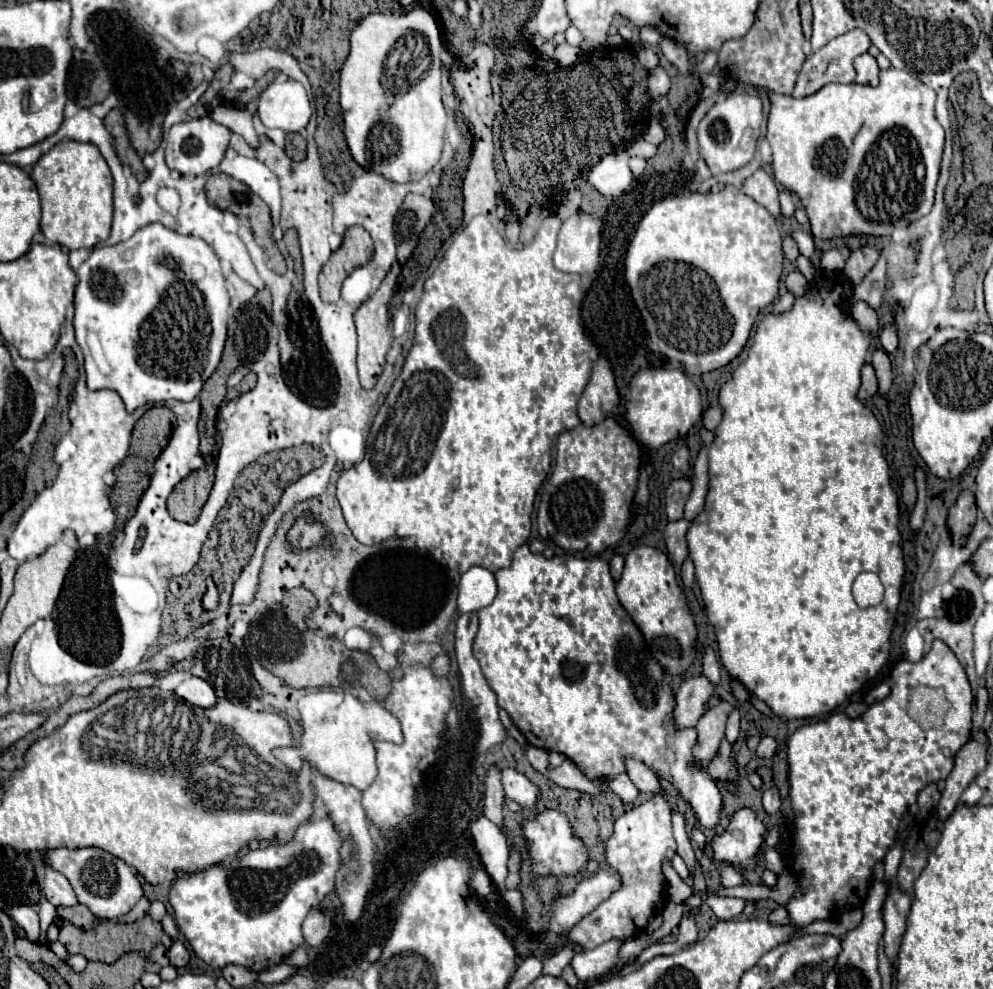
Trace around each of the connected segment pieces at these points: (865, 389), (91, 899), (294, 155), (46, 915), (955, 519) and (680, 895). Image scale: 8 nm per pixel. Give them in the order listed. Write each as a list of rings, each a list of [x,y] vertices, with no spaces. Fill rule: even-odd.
[[[867,363],[861,369],[861,393],[863,395],[875,395],[877,393],[877,377],[875,377],[875,369]]]
[[[95,847],[51,849],[49,867],[53,867],[55,871],[63,873],[69,879],[79,903],[85,905],[95,917],[119,919],[119,917],[127,915],[137,905],[137,901],[143,897],[143,887],[135,875],[135,871],[125,861],[121,861],[117,857],[111,859],[111,853],[107,853],[103,849],[95,849]],[[111,861],[113,861],[113,867],[111,867]]]
[[[287,133],[285,151],[293,161],[303,161],[307,151],[307,141],[301,137],[301,133]]]
[[[43,903],[43,905],[39,905],[39,917],[41,917],[41,943],[47,943],[47,937],[45,937],[45,931],[47,931],[47,927],[55,921],[55,917],[57,917],[57,913],[55,913],[55,907],[51,905],[51,903]]]
[[[965,489],[965,491],[959,493],[955,505],[949,509],[949,519],[947,519],[947,525],[951,529],[953,541],[957,545],[965,543],[965,537],[971,531],[975,519],[977,519],[975,497],[973,497],[973,493],[969,489]]]
[[[669,861],[663,865],[663,869],[665,869],[667,891],[669,891],[669,899],[671,899],[671,901],[679,903],[679,901],[685,901],[687,897],[691,897],[691,895],[697,893],[693,887],[689,887],[689,885],[675,873],[675,869],[673,869],[673,865],[671,865]]]

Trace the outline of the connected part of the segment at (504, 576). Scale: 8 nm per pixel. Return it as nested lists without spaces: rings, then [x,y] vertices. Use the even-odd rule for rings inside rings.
[[[521,545],[515,551],[511,567],[495,573],[495,583],[497,595],[493,603],[477,611],[479,631],[473,639],[473,655],[491,689],[497,693],[499,707],[509,713],[529,745],[565,755],[585,777],[601,785],[625,771],[625,759],[643,761],[655,775],[667,779],[677,789],[679,797],[693,809],[701,827],[715,829],[723,797],[717,783],[693,759],[697,731],[675,727],[675,693],[671,679],[649,653],[631,615],[621,607],[609,563],[599,557],[579,559],[569,553],[545,559],[543,555],[531,553],[527,545]],[[621,665],[627,665],[627,673]],[[631,681],[641,681],[641,703],[635,697]]]

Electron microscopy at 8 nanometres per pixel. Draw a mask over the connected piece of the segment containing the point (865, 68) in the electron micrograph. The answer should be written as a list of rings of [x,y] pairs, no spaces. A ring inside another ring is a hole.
[[[865,53],[865,55],[859,55],[855,59],[855,71],[857,71],[857,83],[861,85],[871,85],[875,87],[879,83],[879,67],[877,67],[877,61],[873,55]]]

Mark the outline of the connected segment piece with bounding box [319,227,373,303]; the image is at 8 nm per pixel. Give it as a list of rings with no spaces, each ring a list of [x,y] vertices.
[[[351,227],[343,237],[343,245],[331,255],[331,259],[321,269],[321,275],[319,275],[321,299],[325,303],[339,301],[341,283],[353,269],[365,265],[371,259],[371,253],[373,253],[371,235],[363,227]]]

